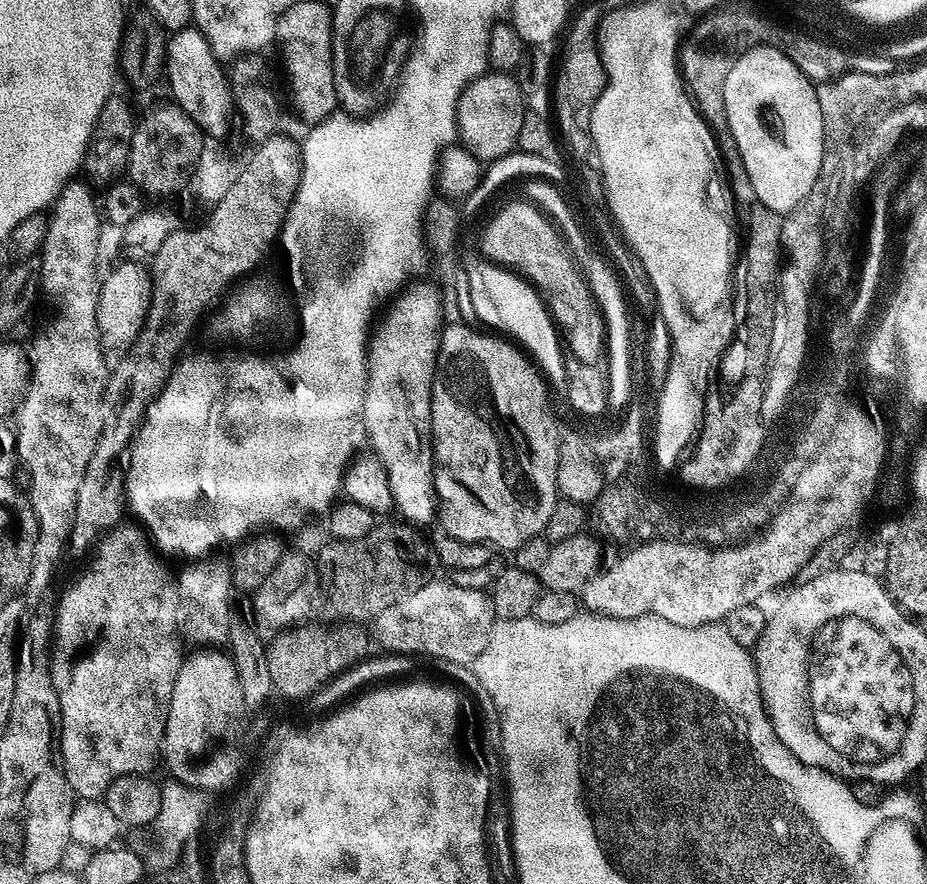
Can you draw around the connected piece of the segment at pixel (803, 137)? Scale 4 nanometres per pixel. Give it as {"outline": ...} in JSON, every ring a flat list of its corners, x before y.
{"outline":[[765,46,741,52,732,63,730,74,726,74,724,97,730,132,734,134,734,142,738,142,738,152,745,163,754,191,769,213,784,214,795,209,796,200,802,199,804,192,806,196,806,186,811,185,814,178,820,176,823,122,816,87,817,85,782,50]]}

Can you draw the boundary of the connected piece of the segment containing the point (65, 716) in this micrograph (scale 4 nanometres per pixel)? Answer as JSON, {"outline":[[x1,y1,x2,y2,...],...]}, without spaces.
{"outline":[[120,522,100,536,95,545,96,557,56,604,50,667,60,707,58,747,66,782,82,800,101,799,118,778,153,771,151,768,162,756,170,698,186,655,176,576,168,573,167,566,159,560,149,533,132,524]]}

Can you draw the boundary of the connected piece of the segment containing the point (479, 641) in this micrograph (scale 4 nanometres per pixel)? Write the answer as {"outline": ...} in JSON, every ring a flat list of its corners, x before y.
{"outline":[[447,578,429,579,414,594,406,594,394,606,382,610,374,621,381,649,389,653,433,656,452,664,471,665,486,650,488,635,497,619,495,607,487,591,463,588]]}

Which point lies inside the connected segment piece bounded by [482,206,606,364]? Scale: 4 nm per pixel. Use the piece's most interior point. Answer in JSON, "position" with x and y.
{"position":[518,239]}

